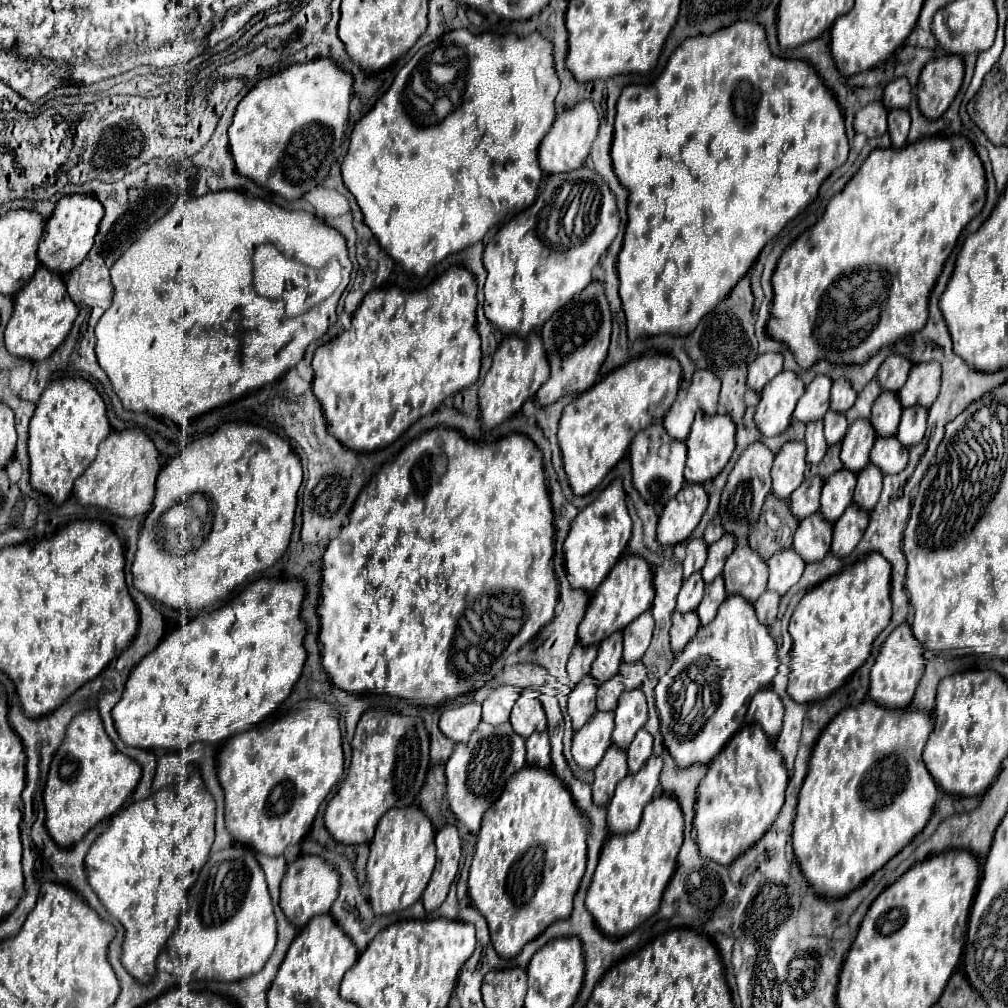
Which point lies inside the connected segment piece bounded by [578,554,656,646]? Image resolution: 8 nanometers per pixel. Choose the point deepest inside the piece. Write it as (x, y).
(627, 592)

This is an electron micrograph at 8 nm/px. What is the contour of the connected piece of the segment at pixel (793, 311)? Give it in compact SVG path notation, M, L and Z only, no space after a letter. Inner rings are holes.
M926 136L920 138L914 144L908 144L900 150L886 148L886 150L872 150L866 162L860 166L860 170L852 176L852 180L844 186L842 192L838 192L826 206L824 216L798 240L794 240L780 256L778 266L772 276L772 288L774 288L774 302L772 302L772 318L768 322L770 336L774 340L784 342L792 354L796 356L796 362L806 370L818 360L828 360L834 364L862 364L870 356L874 356L882 346L894 344L902 338L906 338L912 332L918 332L924 328L928 320L928 296L934 288L946 258L956 246L958 236L968 226L968 222L984 208L986 202L986 178L982 162L976 154L976 148L972 142L964 136Z

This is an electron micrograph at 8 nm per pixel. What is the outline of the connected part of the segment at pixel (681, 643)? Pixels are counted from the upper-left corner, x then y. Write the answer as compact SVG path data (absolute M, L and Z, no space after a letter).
M674 612L672 614L672 628L670 628L670 646L672 650L682 650L688 640L696 634L700 628L700 620L696 612Z

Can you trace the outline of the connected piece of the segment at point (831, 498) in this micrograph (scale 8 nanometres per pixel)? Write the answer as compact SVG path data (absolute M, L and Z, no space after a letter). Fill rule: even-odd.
M846 468L826 478L822 488L822 508L820 508L826 520L836 522L842 516L842 512L852 504L854 488L856 488L856 474Z

